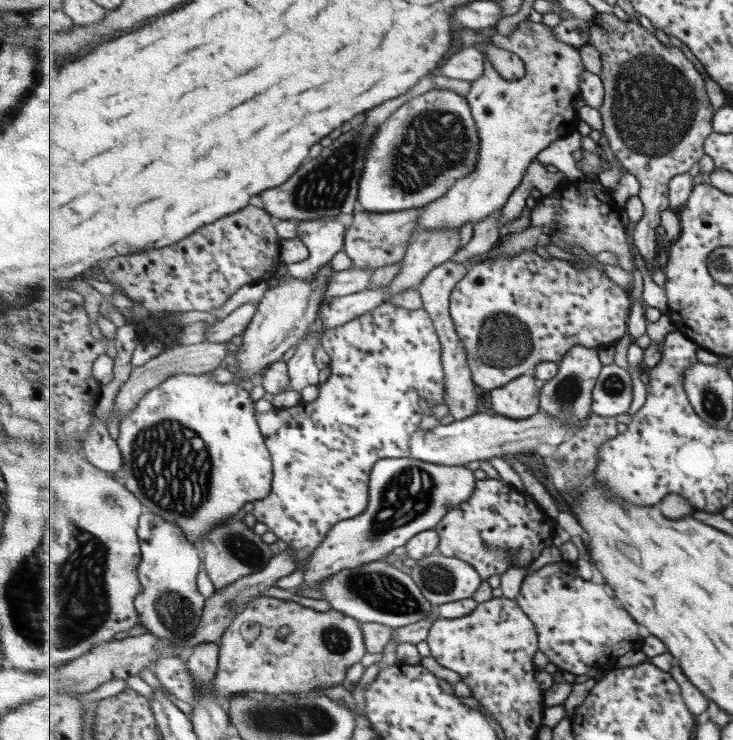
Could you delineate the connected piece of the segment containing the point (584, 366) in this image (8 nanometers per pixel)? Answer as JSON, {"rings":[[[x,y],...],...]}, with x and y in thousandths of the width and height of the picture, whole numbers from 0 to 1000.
{"rings":[[[787,468],[774,476],[763,492],[761,508],[746,515],[738,523],[738,555],[763,565],[774,576],[776,573],[790,576],[809,558],[810,524],[816,520],[823,497],[823,492],[817,488],[817,473]]]}

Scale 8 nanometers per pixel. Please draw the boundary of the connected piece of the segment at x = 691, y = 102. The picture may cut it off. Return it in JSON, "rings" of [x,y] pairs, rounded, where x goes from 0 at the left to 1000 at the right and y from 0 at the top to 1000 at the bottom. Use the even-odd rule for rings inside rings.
{"rings":[[[812,18],[810,24],[802,27],[804,30],[804,59],[809,61],[813,68],[817,69],[819,80],[821,85],[819,105],[824,116],[824,134],[819,150],[821,151],[823,168],[824,168],[824,181],[828,185],[832,203],[838,207],[838,211],[849,220],[849,224],[861,235],[866,235],[874,246],[874,259],[872,261],[872,268],[879,273],[880,291],[877,296],[868,301],[865,308],[865,330],[870,336],[873,347],[879,353],[879,357],[885,369],[891,370],[894,366],[889,365],[892,361],[891,354],[895,353],[899,343],[900,332],[903,330],[903,322],[896,316],[896,305],[902,303],[902,286],[905,284],[913,284],[913,258],[915,258],[915,242],[925,239],[935,232],[940,232],[951,219],[954,220],[962,208],[962,191],[967,186],[969,181],[974,180],[974,157],[977,149],[974,141],[969,138],[969,127],[965,126],[965,119],[962,119],[962,108],[959,101],[956,101],[951,92],[945,88],[945,84],[932,73],[932,68],[928,64],[921,64],[917,61],[907,62],[896,49],[888,46],[880,35],[874,35],[866,26],[859,26],[858,28],[847,27],[842,24],[836,18]]]}

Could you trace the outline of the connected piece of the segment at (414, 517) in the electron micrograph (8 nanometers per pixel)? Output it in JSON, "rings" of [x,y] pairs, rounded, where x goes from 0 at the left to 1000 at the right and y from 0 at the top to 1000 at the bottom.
{"rings":[[[525,619],[517,622],[506,636],[505,643],[505,678],[499,692],[484,700],[475,700],[446,720],[443,730],[427,745],[416,761],[413,789],[409,795],[416,797],[435,797],[441,781],[452,781],[473,768],[490,768],[506,759],[517,759],[533,754],[533,746],[555,734],[573,719],[593,715],[613,693],[615,686],[626,685],[643,673],[651,659],[651,646],[645,634],[636,628],[610,630],[555,619]]]}

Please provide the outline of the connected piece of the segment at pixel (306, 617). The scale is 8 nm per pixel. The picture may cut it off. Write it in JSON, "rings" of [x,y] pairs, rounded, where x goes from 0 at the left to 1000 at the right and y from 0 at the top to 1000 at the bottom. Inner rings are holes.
{"rings":[[[353,807],[342,812],[337,823],[321,832],[300,866],[297,911],[288,931],[293,931],[293,936],[308,955],[311,947],[326,938],[385,942],[393,938],[431,939],[430,932],[441,932],[442,928],[446,932],[452,927],[465,924],[473,914],[473,905],[492,895],[501,884],[501,868],[492,851],[492,841],[486,835],[454,822],[435,827],[401,812],[366,807]],[[386,846],[397,849],[397,855],[385,857]]]}

